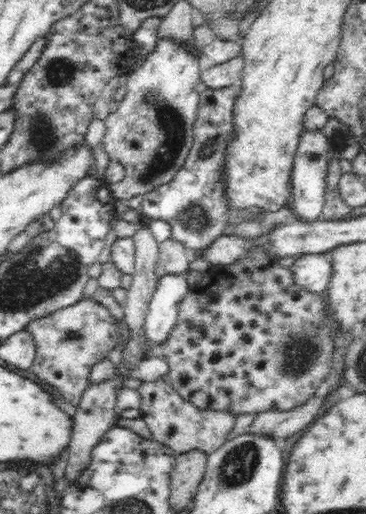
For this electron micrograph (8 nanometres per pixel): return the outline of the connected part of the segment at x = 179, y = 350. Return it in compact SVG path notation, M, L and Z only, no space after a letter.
M270 244L258 251L249 248L249 252L243 258L239 258L231 264L211 265L204 278L197 284L189 286L187 297L179 302L177 322L165 345L159 346L158 355L163 357L169 365L169 372L161 379L169 382L169 385L179 393L179 396L195 405L195 407L227 411L233 413L235 417L241 414L253 414L255 416L267 411L288 411L300 407L324 389L324 381L329 375L331 366L333 366L333 353L335 352L333 340L335 332L331 319L328 318L327 301L323 300L318 292L297 285L291 267L283 267L277 264L276 260L277 258L274 250L270 248Z

